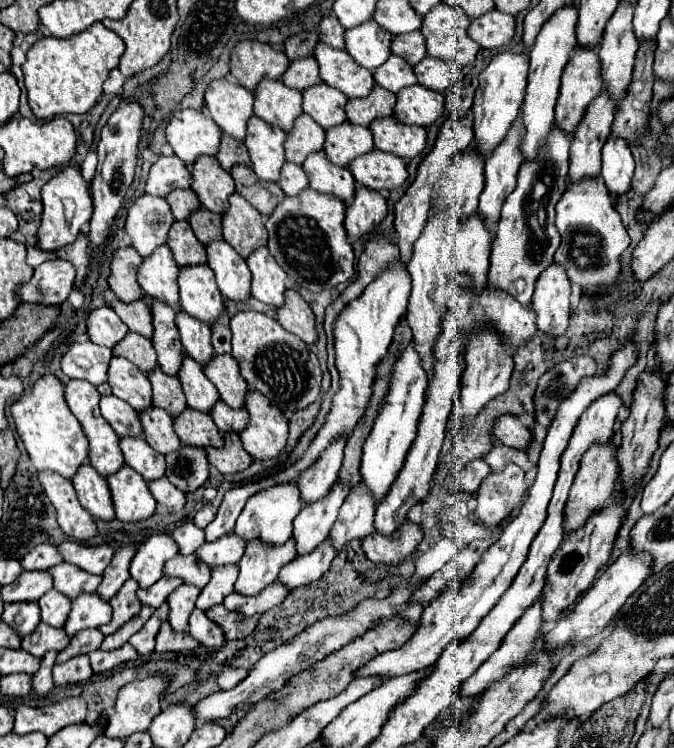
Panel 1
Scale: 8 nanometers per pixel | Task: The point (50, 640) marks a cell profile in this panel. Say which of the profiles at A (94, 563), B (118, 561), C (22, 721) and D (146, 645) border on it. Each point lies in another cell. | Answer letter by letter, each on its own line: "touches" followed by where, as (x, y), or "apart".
A: apart
B: apart
C: apart
D: apart

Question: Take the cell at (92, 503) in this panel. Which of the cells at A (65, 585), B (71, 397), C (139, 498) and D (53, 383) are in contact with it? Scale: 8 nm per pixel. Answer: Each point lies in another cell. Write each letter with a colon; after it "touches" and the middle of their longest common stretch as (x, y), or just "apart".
A: apart
B: touches (96, 470)
C: touches (110, 497)
D: touches (77, 469)

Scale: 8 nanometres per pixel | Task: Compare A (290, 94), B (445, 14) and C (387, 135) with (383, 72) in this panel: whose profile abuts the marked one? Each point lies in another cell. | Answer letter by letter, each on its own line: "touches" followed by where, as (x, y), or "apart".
A: apart
B: apart
C: apart

